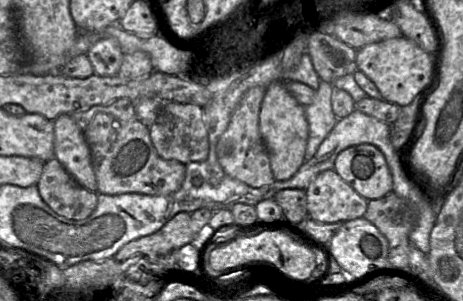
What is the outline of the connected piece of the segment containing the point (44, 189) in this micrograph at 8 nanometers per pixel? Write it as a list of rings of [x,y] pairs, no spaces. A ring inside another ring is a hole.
[[[55,157],[44,162],[36,186],[42,200],[66,219],[84,220],[97,206],[99,193],[79,185]]]

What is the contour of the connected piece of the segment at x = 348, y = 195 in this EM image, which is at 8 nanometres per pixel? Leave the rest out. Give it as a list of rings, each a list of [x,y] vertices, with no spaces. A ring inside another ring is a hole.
[[[334,169],[318,174],[305,192],[308,217],[320,223],[362,218],[367,210],[368,200],[359,195]]]

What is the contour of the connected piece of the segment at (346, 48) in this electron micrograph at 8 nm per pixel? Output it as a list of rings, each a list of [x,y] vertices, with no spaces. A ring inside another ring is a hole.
[[[320,30],[309,34],[307,52],[319,78],[325,82],[332,84],[357,70],[357,50]]]

